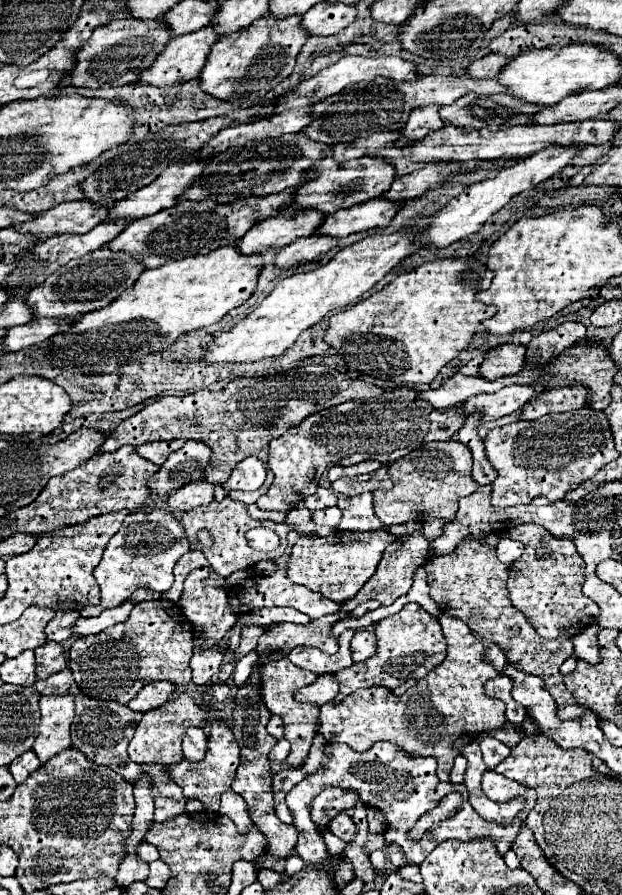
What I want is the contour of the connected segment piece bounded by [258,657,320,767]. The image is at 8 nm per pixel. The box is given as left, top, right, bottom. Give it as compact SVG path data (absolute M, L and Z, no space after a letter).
M278 659L278 661L268 661L264 665L258 667L258 675L260 675L260 693L262 693L262 701L266 705L266 709L274 715L280 715L284 721L284 737L290 741L292 751L286 757L286 765L288 767L302 767L308 759L308 751L312 745L314 735L318 733L318 717L320 717L320 705L316 703L302 703L294 699L294 693L302 687L308 687L316 681L318 675L298 669L296 665L290 663L290 659Z

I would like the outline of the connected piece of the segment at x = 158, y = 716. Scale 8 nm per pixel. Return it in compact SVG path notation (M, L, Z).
M186 691L178 693L174 699L168 699L162 707L150 709L142 715L142 721L136 727L136 733L128 745L128 755L134 763L140 765L152 765L158 763L162 767L170 767L182 761L182 737L186 735L186 729L190 727L208 727L206 711L196 703L194 697L190 697Z

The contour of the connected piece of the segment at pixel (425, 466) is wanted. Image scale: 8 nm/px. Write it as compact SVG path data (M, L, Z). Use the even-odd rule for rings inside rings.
M448 439L422 445L406 457L394 461L388 467L388 475L394 483L388 491L374 491L374 509L384 525L398 525L408 521L426 521L426 519L454 519L458 499L472 495L478 489L478 483L470 475L472 453L464 443Z

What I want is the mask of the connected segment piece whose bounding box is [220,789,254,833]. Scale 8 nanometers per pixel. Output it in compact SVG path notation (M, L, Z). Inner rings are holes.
M226 789L226 791L222 793L220 813L226 815L228 819L232 819L232 821L236 823L238 833L248 833L248 831L254 827L254 823L252 823L252 819L250 819L250 813L248 813L248 809L246 809L244 799L242 799L238 793L234 793L232 789Z

